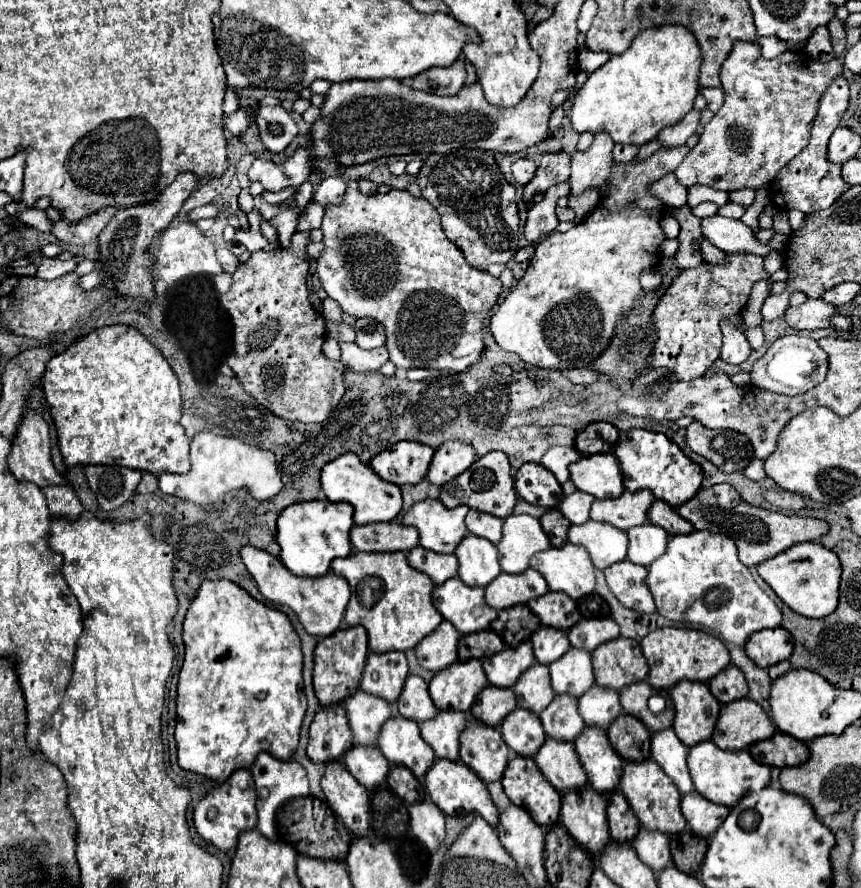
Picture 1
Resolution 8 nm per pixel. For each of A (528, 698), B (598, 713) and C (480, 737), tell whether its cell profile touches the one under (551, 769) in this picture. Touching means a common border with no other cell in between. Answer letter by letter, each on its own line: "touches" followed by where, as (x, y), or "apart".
A: apart
B: apart
C: apart

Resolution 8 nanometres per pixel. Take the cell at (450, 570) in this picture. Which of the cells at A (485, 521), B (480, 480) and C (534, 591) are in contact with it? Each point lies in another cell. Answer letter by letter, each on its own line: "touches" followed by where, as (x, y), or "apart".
A: apart
B: apart
C: apart

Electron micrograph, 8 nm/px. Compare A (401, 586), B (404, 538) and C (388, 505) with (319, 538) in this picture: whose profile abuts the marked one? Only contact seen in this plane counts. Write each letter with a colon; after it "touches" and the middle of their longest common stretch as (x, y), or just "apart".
A: touches (338, 558)
B: touches (350, 538)
C: touches (343, 502)

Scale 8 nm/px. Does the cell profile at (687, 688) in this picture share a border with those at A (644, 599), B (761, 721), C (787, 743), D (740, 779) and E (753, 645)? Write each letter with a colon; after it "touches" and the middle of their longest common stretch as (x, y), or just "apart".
A: apart
B: touches (716, 722)
C: apart
D: touches (699, 743)
E: apart

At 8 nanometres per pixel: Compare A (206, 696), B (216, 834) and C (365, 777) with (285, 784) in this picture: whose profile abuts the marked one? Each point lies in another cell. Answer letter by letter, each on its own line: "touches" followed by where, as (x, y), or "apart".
A: touches (270, 755)
B: touches (256, 798)
C: apart

